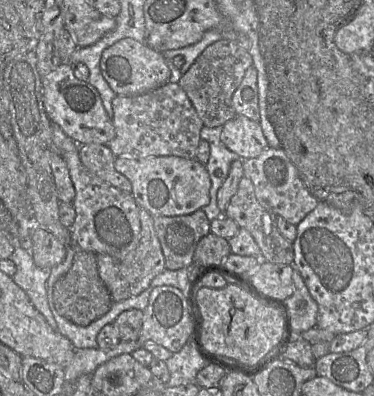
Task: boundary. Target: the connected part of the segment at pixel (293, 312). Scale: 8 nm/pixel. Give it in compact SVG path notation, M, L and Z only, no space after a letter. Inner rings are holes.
M293 269L294 292L285 301L288 306L291 326L296 335L316 326L318 306L310 295L297 269Z

